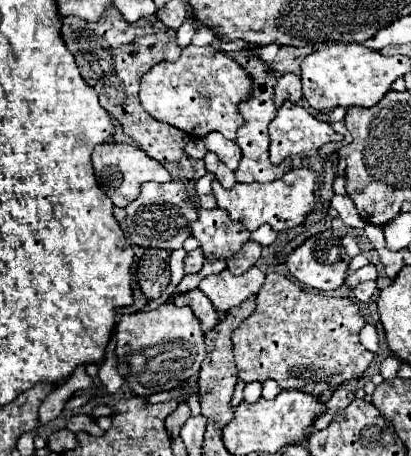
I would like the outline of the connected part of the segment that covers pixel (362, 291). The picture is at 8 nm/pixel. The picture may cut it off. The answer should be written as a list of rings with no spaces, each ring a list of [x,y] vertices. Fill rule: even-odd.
[[[365,281],[365,283],[361,283],[353,289],[353,295],[355,295],[357,301],[369,303],[371,297],[373,297],[373,291],[375,291],[375,281]]]

